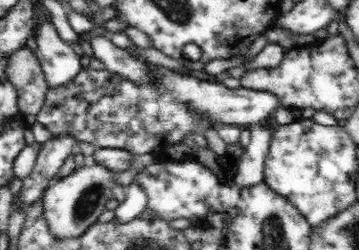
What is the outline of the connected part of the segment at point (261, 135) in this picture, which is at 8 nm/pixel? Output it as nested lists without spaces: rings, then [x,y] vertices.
[[[244,124],[241,128],[250,130],[248,150],[239,156],[238,162],[229,169],[227,178],[233,180],[238,187],[249,188],[263,182],[263,164],[267,155],[267,141],[271,139],[272,127],[269,124]]]

